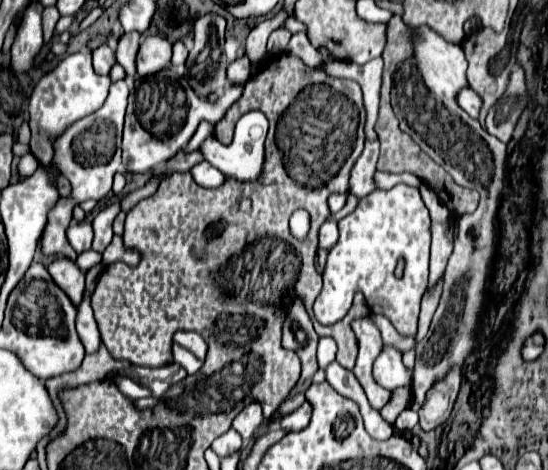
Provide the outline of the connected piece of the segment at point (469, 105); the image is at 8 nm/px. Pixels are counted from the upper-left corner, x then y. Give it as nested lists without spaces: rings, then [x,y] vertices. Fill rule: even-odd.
[[[465,87],[459,95],[457,95],[457,103],[473,117],[473,119],[479,119],[479,111],[481,111],[481,97],[473,91],[473,89],[469,89],[469,87]]]

